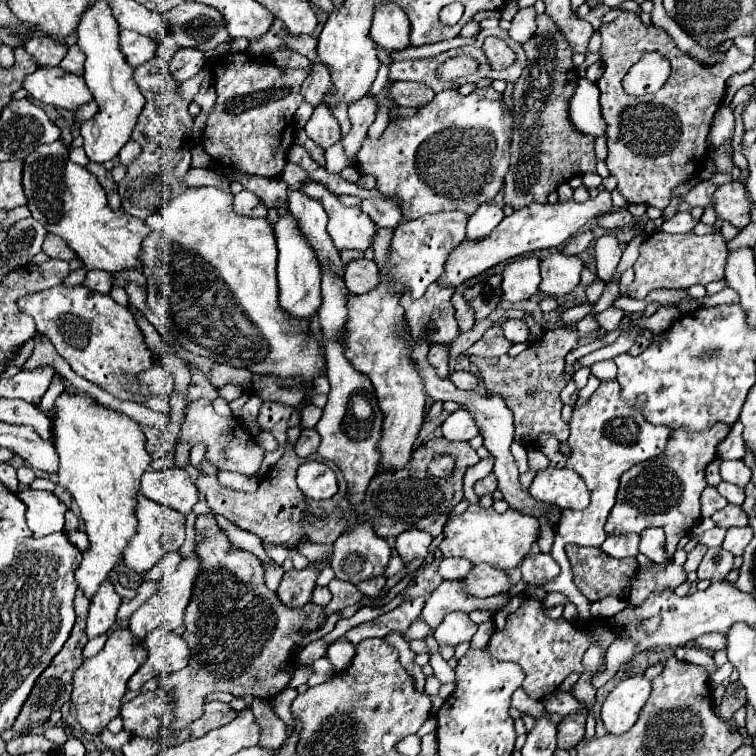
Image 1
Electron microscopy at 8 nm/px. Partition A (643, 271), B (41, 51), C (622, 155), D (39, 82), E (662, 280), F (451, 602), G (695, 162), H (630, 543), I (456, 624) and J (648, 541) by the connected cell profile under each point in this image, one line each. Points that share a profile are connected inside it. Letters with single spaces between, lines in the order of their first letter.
A E
B
C G
D
F
H
I
J

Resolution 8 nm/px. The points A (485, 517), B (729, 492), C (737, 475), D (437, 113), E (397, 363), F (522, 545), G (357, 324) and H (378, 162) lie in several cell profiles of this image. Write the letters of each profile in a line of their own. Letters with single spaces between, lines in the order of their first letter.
A F
B
C
D H
E G

